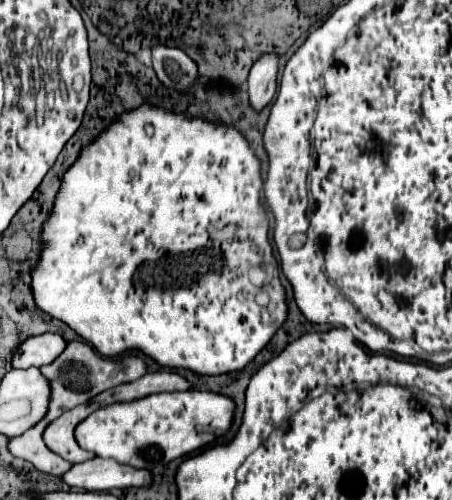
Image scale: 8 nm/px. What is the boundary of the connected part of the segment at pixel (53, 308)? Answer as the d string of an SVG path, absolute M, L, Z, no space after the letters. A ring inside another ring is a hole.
M143 105L131 113L125 113L121 121L115 121L113 125L115 127L109 127L95 143L83 147L81 159L77 159L77 163L63 177L53 213L43 227L41 259L33 271L31 287L35 303L39 309L67 323L105 357L115 357L125 351L141 351L163 367L183 367L201 375L221 375L243 369L249 361L253 361L255 353L259 353L259 349L271 341L287 317L285 291L279 277L273 277L263 287L253 285L247 277L247 269L251 269L247 259L259 259L255 265L263 265L265 261L267 265L277 263L273 259L273 247L268 237L266 208L260 199L263 181L259 177L259 159L243 135L227 129L227 125L203 125L203 121L187 121L187 117L163 113L163 109L153 105Z

